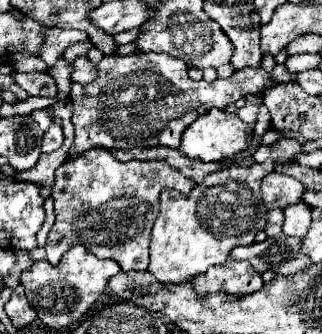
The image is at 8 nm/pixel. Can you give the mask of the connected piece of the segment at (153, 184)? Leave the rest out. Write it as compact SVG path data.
M104 148L86 150L84 154L78 156L78 160L74 160L74 164L62 164L56 170L56 182L52 188L56 220L48 234L48 244L46 244L48 262L58 264L64 252L68 252L76 244L82 244L88 252L92 252L98 258L110 258L110 260L120 262L118 266L124 272L148 270L150 230L158 216L158 196L164 188L188 194L194 188L194 180L182 176L182 172L174 170L166 162L138 162L138 160L118 162Z

